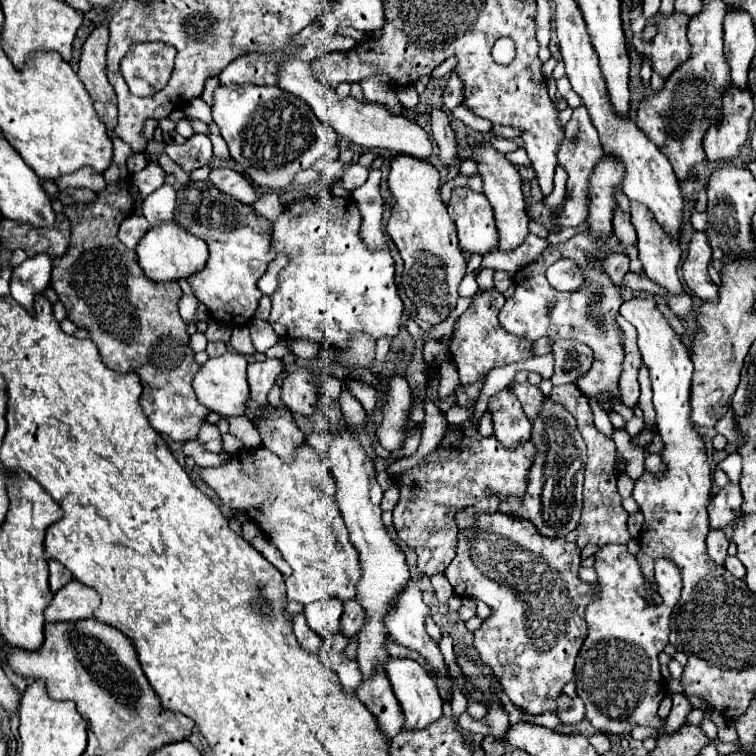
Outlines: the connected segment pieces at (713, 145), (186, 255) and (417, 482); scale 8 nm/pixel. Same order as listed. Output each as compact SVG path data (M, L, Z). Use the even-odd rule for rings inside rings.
M729 88L723 98L723 120L717 126L711 126L703 138L709 162L729 162L739 156L747 140L754 109L752 92Z
M173 220L161 222L159 226L151 226L147 234L141 238L135 252L139 258L139 266L147 274L147 278L159 280L159 282L179 280L179 278L187 278L189 274L195 274L197 270L201 270L203 262L207 262L207 256L209 256L205 240L201 240L199 236L193 236L179 222L173 222Z
M471 422L455 426L451 434L445 434L433 454L401 476L401 498L393 510L393 524L399 538L419 556L417 568L425 576L433 576L443 572L455 558L459 534L455 514L459 510L477 504L489 494L497 494L499 500L523 498L533 460L535 444L525 442L517 448L505 448L495 436L483 438Z

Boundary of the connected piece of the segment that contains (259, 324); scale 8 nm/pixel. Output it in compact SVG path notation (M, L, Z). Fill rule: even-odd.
M251 320L249 330L251 330L251 340L253 340L253 346L255 346L257 352L265 352L267 348L275 346L277 340L279 340L279 336L275 334L275 330L271 328L269 322Z

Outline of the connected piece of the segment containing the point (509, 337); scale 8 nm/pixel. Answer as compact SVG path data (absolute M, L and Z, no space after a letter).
M497 288L477 290L477 294L471 300L471 306L461 314L461 318L455 324L451 344L449 344L449 354L457 364L457 372L463 386L479 382L483 374L487 374L497 366L507 366L519 360L535 358L531 340L511 334L501 326L499 310L503 308L503 302L505 302L505 296Z

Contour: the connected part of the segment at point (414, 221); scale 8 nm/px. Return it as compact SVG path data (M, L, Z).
M397 154L389 162L387 186L395 198L395 206L387 222L387 232L405 260L401 284L411 302L417 306L419 318L431 326L443 322L455 308L459 300L457 288L465 276L465 258L457 246L455 222L447 214L447 202L441 198L439 184L439 170L431 162L409 154Z

